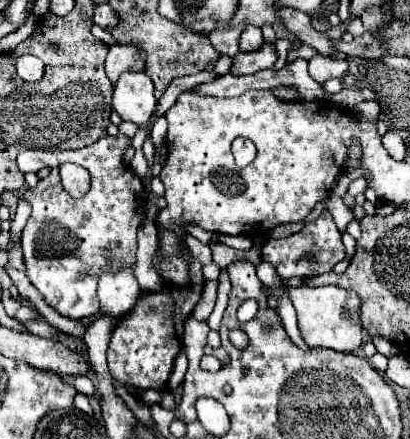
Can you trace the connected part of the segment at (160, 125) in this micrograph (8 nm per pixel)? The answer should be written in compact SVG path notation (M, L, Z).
M161 116L154 121L150 138L153 141L156 149L159 149L165 145L167 128L168 122L164 116Z

